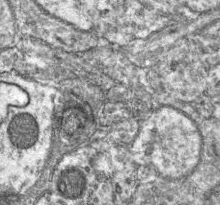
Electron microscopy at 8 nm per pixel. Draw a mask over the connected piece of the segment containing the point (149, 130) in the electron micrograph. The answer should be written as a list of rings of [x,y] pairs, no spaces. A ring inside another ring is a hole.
[[[156,106],[140,121],[139,132],[128,149],[136,165],[153,166],[164,178],[181,179],[189,175],[198,165],[202,137],[197,125],[188,115],[172,106]]]

